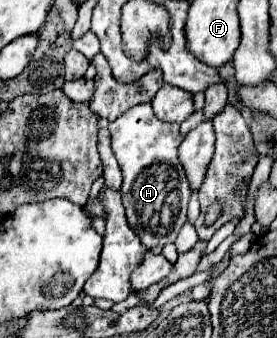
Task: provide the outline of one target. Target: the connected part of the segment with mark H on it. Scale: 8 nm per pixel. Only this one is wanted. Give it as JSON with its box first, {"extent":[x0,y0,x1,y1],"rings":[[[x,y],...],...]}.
{"extent":[109,103,191,249],"rings":[[[139,103],[109,123],[109,131],[113,153],[123,171],[121,193],[129,225],[143,225],[139,237],[147,249],[173,243],[181,227],[187,223],[187,203],[191,197],[187,175],[177,159],[177,147],[183,141],[179,125],[159,121],[151,103]]]}

